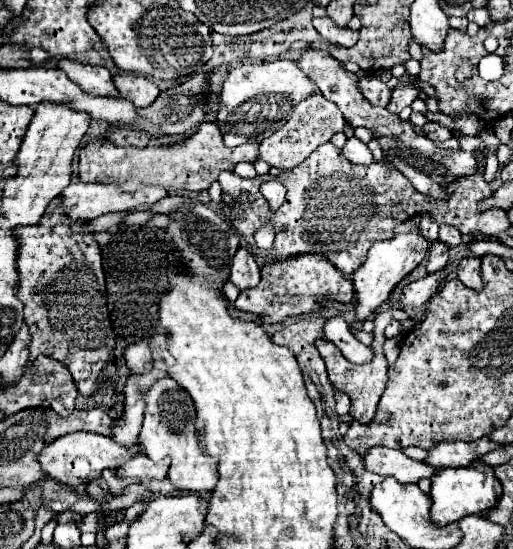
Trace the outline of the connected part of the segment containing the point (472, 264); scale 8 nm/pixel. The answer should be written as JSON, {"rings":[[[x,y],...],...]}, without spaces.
{"rings":[[[464,257],[456,269],[458,279],[472,287],[472,289],[482,289],[482,275],[480,275],[480,259],[478,257]]]}

